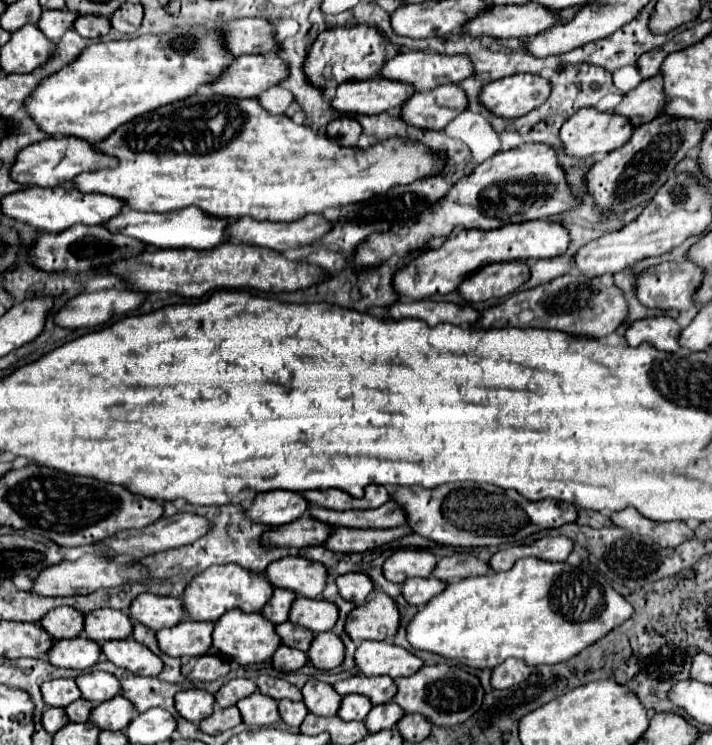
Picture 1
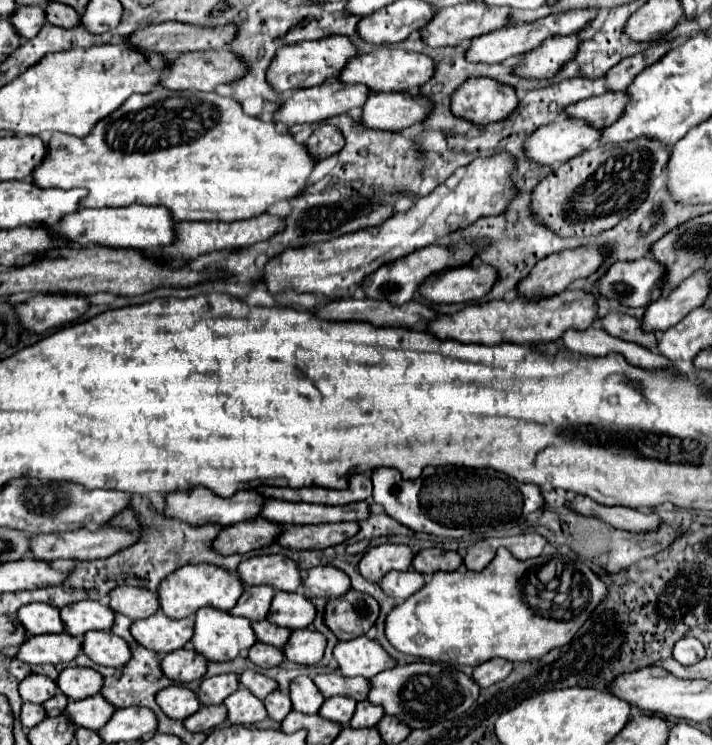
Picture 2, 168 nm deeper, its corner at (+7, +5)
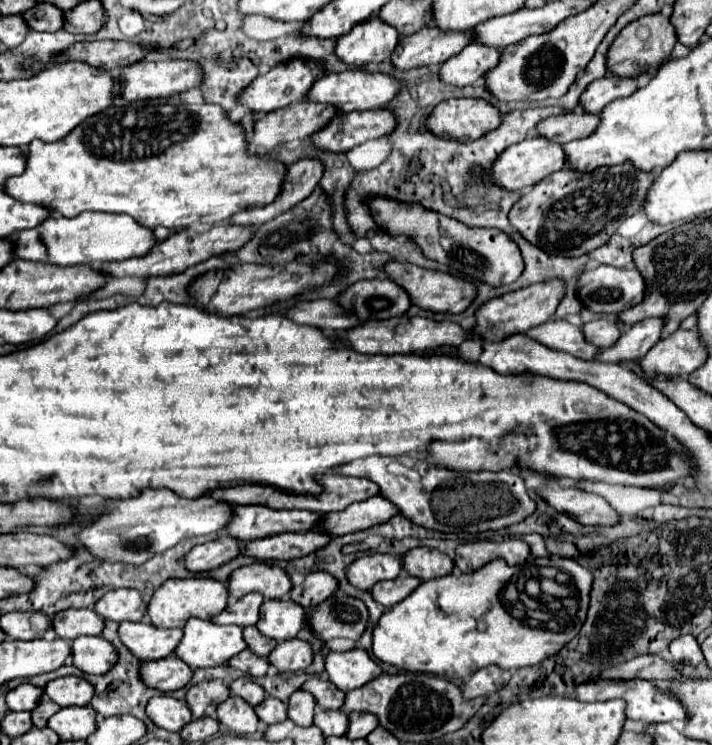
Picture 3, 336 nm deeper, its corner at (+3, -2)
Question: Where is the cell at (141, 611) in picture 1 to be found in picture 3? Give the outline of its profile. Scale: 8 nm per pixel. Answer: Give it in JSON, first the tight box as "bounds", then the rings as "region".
{"bounds":[94,589,146,621],"region":[[[114,589],[102,595],[94,603],[94,611],[102,619],[110,621],[142,621],[146,617],[146,603],[142,601],[140,591],[134,589]]]}

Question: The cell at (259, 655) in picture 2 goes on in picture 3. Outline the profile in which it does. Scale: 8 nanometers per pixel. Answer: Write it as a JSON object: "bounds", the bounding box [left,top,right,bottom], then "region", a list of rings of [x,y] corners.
{"bounds":[228,649,268,677],"region":[[[244,649],[242,653],[238,653],[238,655],[234,655],[230,661],[228,661],[228,665],[230,667],[234,667],[234,669],[240,669],[240,671],[244,671],[244,673],[252,673],[252,677],[264,677],[266,675],[266,671],[268,671],[268,663],[266,663],[266,657],[258,657],[258,655],[254,655],[254,653],[250,653],[248,649]]]}

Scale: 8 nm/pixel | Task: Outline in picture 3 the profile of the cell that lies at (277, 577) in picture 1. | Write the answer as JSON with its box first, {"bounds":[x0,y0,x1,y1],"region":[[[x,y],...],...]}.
{"bounds":[228,561,292,599],"region":[[[264,561],[240,567],[228,577],[230,599],[240,599],[252,591],[262,593],[264,599],[282,599],[290,593],[290,589],[292,583],[288,575],[280,567],[268,565]]]}

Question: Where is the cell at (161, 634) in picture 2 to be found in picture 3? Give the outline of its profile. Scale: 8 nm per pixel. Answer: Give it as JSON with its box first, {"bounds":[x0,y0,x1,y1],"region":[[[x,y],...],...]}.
{"bounds":[118,621,182,661],"region":[[[122,621],[118,627],[118,637],[140,661],[154,661],[168,657],[174,651],[178,639],[182,639],[182,629],[160,629],[148,621]]]}

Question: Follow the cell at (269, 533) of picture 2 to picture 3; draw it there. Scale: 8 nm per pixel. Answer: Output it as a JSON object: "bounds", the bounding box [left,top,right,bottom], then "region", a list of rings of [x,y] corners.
{"bounds":[184,535,244,573],"region":[[[220,535],[214,541],[196,545],[184,557],[184,565],[192,573],[204,573],[238,557],[242,553],[242,547],[244,543],[238,543],[238,539],[226,539],[226,535]]]}

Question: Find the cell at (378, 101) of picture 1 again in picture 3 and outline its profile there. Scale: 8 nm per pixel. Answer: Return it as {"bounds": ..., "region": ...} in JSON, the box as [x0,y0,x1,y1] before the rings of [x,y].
{"bounds":[252,101,336,151],"region":[[[310,101],[290,103],[278,111],[264,113],[254,121],[254,135],[252,145],[260,151],[270,151],[276,145],[294,141],[294,139],[308,139],[316,131],[320,131],[332,117],[336,115],[332,105],[320,105]]]}

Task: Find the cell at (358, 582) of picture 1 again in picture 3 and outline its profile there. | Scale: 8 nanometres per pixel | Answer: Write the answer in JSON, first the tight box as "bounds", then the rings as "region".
{"bounds":[290,571,338,607],"region":[[[314,571],[306,575],[304,583],[294,585],[290,591],[290,599],[294,603],[300,603],[302,607],[314,607],[316,603],[322,603],[326,597],[330,597],[338,585],[334,583],[332,575],[326,575],[324,571]]]}

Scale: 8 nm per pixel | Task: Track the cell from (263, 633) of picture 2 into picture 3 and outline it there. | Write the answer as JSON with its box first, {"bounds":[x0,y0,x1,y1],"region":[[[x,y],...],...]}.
{"bounds":[242,627,276,657],"region":[[[244,627],[242,635],[244,635],[244,641],[246,641],[248,649],[250,649],[254,655],[258,655],[258,657],[266,657],[266,655],[270,655],[272,647],[276,645],[274,639],[264,637],[260,631],[256,631],[256,627]]]}

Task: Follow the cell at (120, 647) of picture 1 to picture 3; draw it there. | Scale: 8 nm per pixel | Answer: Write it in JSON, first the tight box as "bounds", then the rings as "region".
{"bounds":[72,637,116,675],"region":[[[78,637],[72,641],[72,665],[88,675],[102,675],[110,671],[116,659],[116,649],[102,639],[94,637]]]}

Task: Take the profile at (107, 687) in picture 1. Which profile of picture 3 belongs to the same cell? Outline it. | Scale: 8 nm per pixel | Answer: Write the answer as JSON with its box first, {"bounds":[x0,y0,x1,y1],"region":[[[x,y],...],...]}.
{"bounds":[42,677,94,707],"region":[[[60,677],[60,679],[48,681],[42,691],[56,705],[62,703],[60,707],[74,707],[70,703],[80,703],[78,707],[82,707],[82,705],[90,703],[90,699],[94,695],[92,689],[94,687],[82,677]]]}

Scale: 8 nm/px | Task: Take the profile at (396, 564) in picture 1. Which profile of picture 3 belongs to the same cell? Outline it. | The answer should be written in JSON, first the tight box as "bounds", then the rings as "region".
{"bounds":[346,553,402,589],"region":[[[374,553],[362,555],[348,565],[346,579],[358,589],[370,589],[374,583],[384,579],[396,579],[402,573],[402,563],[396,557]]]}

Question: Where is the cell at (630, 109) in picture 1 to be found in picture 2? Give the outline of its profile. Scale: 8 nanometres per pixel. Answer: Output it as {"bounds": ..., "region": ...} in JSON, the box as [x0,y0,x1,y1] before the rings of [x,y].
{"bounds":[566,90,630,130],"region":[[[610,90],[602,96],[592,96],[578,104],[572,104],[570,108],[566,108],[566,112],[568,112],[568,116],[582,118],[590,126],[600,130],[600,128],[614,124],[622,116],[628,102],[630,102],[628,92],[612,92]]]}

